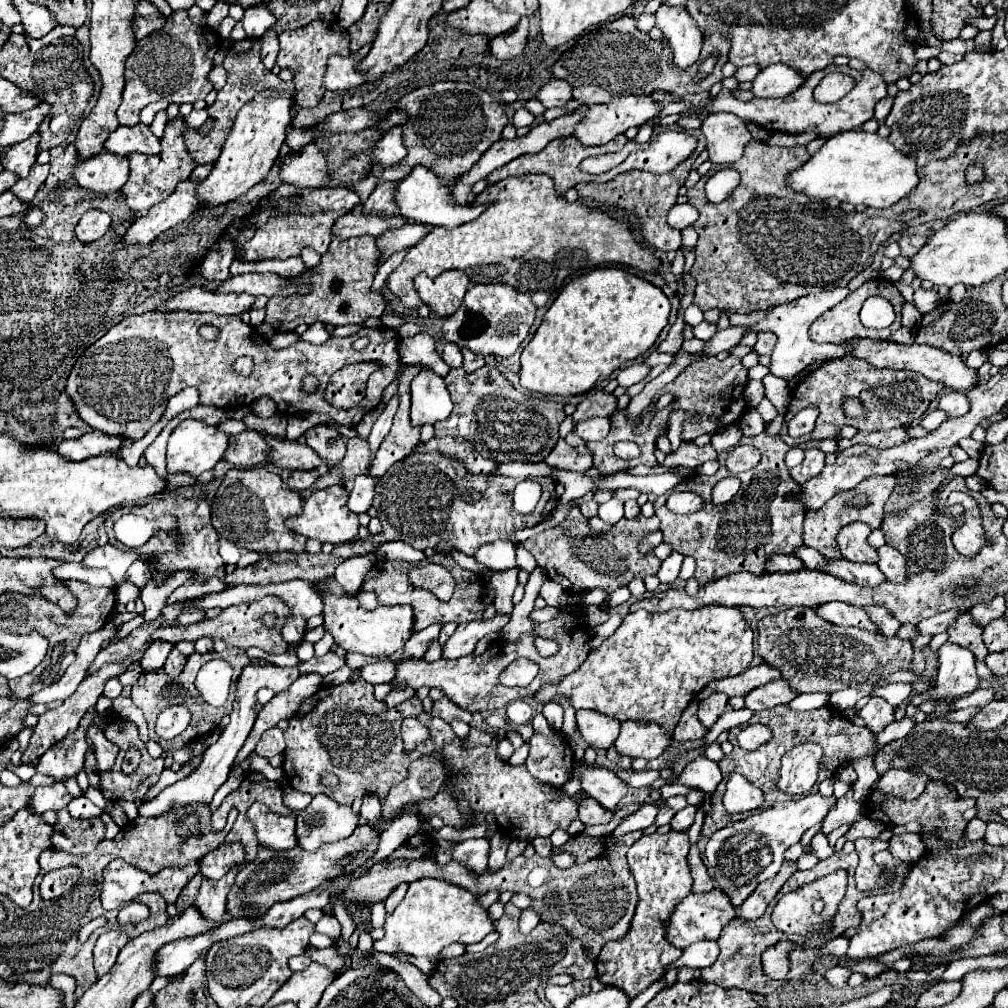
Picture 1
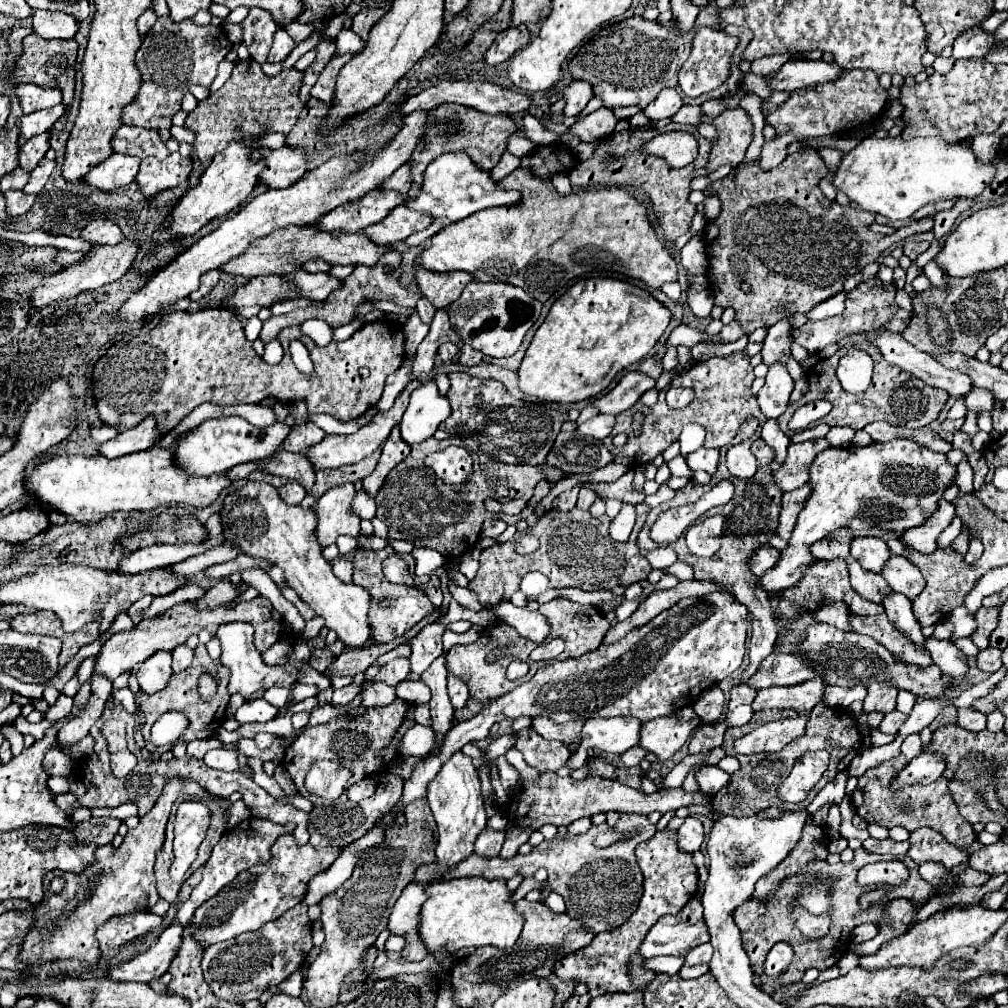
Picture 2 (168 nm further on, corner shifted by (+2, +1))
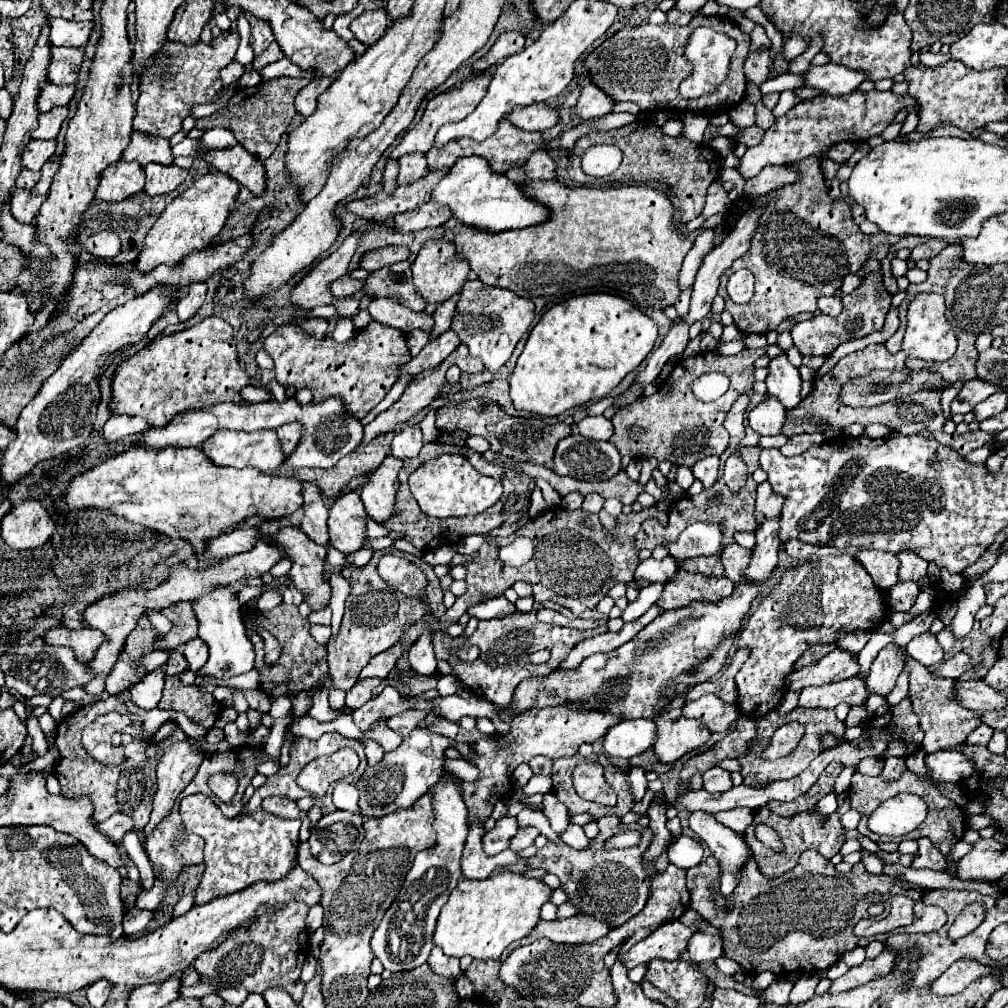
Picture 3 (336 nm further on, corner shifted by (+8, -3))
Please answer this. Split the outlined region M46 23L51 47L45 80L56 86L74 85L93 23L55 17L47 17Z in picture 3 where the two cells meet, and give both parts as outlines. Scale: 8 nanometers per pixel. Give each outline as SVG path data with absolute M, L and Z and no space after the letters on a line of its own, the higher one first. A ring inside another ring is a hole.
M47 17L51 46L83 48L93 30L92 21L74 22L64 18Z
M51 46L45 80L56 86L74 85L84 52L83 48Z

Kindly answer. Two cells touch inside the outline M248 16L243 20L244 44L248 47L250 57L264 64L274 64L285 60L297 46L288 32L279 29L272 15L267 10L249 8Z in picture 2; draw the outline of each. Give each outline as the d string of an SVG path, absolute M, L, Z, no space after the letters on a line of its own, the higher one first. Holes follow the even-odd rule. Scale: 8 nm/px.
M255 7L249 9L248 16L242 23L243 41L248 47L250 57L262 65L267 62L274 33L278 31L279 26L267 10Z
M278 29L274 33L272 49L270 49L267 62L274 64L285 60L296 46L295 40L289 36L288 32L285 32L283 29Z

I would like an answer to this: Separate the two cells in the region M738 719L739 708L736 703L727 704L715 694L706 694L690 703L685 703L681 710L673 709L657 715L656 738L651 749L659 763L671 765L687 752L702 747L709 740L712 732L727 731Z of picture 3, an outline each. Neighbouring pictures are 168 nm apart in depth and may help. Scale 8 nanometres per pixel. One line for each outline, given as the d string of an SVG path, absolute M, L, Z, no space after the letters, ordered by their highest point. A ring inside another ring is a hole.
M706 694L681 708L683 716L703 722L710 732L724 732L739 719L736 703L727 704L715 694Z
M679 709L657 715L655 723L656 738L651 749L659 763L675 763L687 752L702 747L711 735L703 722L686 718Z

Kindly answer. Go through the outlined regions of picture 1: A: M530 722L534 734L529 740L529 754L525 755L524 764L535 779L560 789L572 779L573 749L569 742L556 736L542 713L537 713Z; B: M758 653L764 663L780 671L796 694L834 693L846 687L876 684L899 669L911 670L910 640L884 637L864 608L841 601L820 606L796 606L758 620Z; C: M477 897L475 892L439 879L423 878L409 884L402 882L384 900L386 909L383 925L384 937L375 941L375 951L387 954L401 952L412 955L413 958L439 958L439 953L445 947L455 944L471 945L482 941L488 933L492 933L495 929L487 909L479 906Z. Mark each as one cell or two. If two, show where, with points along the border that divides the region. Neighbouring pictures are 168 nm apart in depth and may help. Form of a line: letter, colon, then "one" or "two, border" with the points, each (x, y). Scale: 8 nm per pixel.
A: one
B: two, border (813, 608), (820, 617), (833, 624), (843, 626), (856, 625), (878, 632)
C: two, border (409, 884), (401, 901), (390, 912), (386, 913)

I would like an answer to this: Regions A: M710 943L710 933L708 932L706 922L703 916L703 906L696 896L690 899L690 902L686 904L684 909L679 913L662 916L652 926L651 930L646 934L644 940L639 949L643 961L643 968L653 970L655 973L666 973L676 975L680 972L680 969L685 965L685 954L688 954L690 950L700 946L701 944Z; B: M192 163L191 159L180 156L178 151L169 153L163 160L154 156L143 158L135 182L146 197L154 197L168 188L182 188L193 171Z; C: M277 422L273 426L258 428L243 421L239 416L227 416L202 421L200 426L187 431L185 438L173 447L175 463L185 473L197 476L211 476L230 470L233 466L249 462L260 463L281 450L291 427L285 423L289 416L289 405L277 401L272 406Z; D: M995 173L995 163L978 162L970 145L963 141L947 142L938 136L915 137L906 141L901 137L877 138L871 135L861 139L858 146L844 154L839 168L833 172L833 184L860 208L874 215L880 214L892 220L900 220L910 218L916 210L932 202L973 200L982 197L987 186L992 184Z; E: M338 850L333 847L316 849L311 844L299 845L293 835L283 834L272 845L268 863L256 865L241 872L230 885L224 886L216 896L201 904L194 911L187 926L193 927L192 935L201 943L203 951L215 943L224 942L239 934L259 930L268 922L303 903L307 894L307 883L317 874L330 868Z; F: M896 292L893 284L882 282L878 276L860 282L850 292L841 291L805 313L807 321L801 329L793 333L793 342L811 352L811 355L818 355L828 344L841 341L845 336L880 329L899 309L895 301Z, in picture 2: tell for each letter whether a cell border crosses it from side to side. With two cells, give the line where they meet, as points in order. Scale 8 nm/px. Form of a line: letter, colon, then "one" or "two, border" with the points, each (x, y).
A: two, border (684, 957), (679, 955), (655, 955), (644, 960)
B: one
C: one
D: one
E: one
F: two, border (847, 292), (844, 308), (839, 313), (823, 319), (807, 321)

